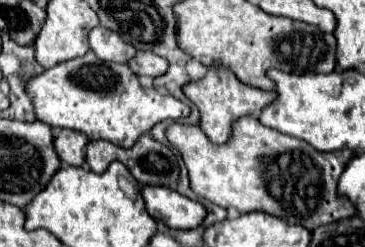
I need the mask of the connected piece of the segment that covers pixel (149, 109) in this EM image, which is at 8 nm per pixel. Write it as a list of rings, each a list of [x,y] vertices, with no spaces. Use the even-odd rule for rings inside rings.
[[[93,52],[59,62],[25,82],[25,92],[33,102],[39,122],[53,128],[71,128],[89,140],[109,140],[117,146],[131,148],[135,140],[163,120],[179,120],[189,114],[189,106],[161,94],[153,86],[141,86],[127,64],[103,62]]]

